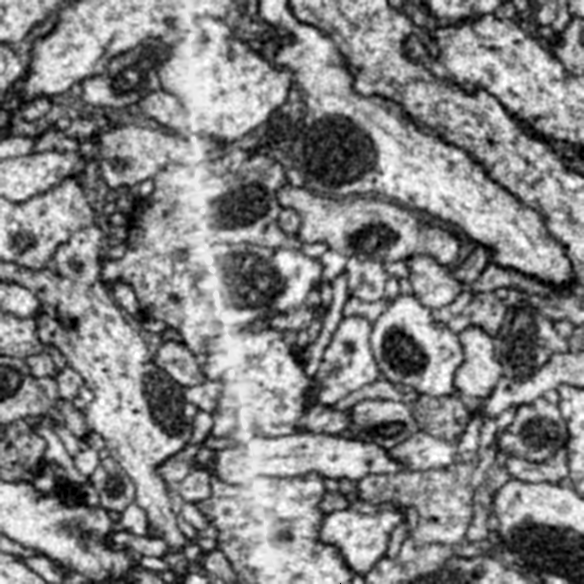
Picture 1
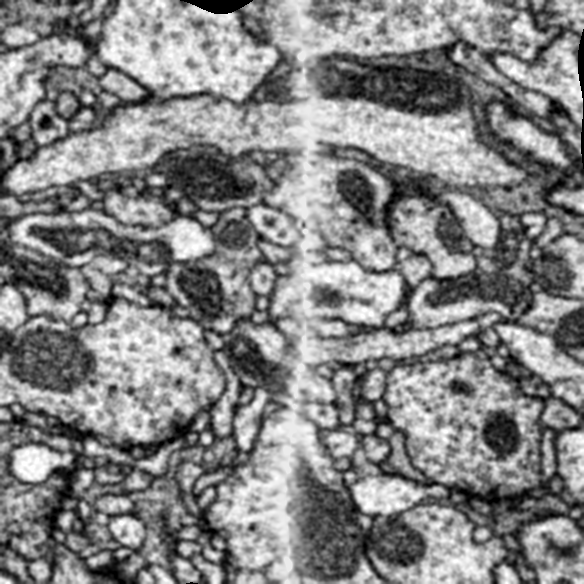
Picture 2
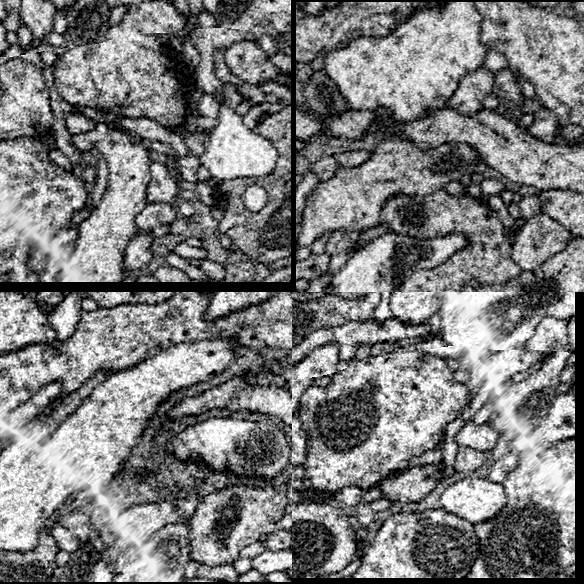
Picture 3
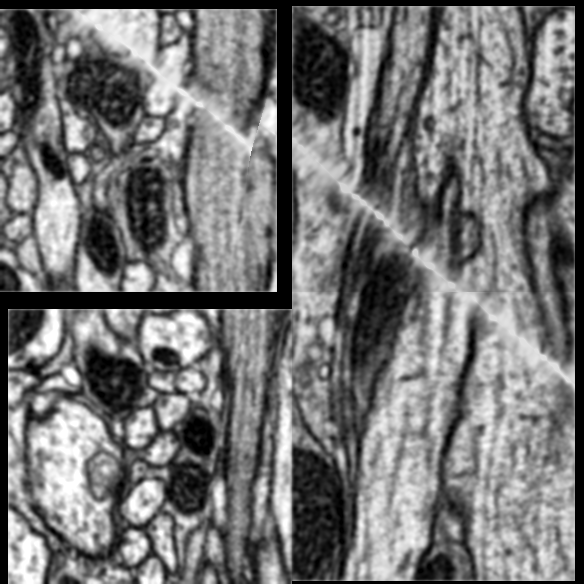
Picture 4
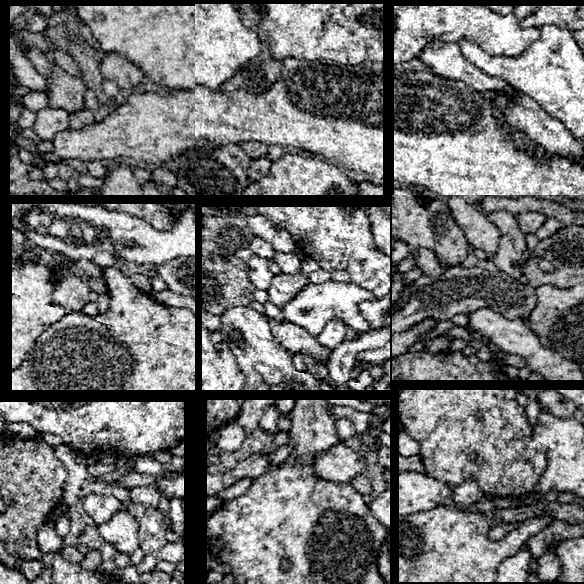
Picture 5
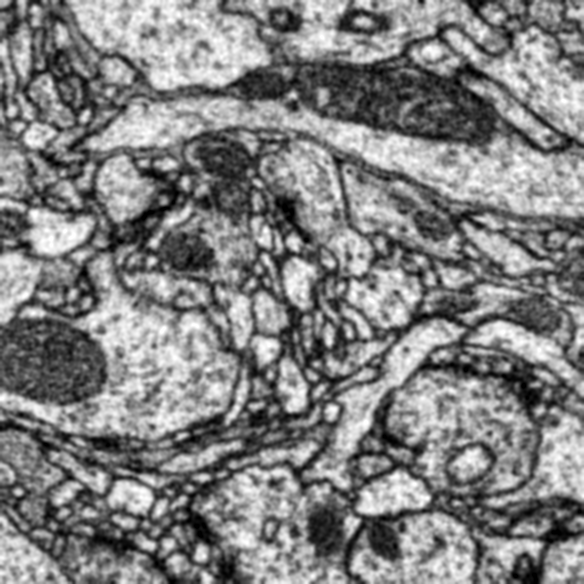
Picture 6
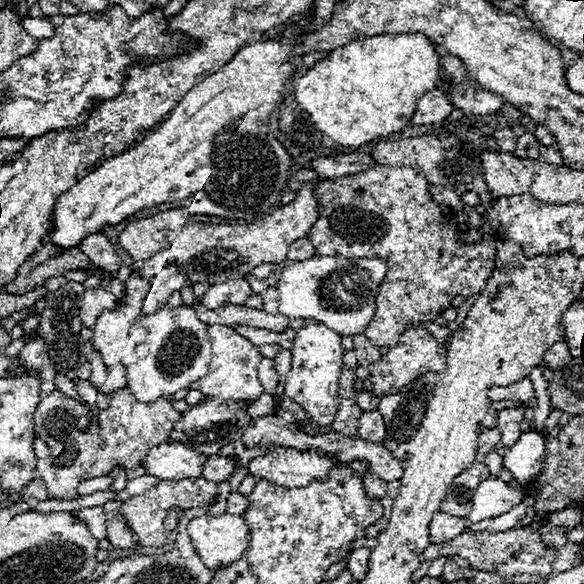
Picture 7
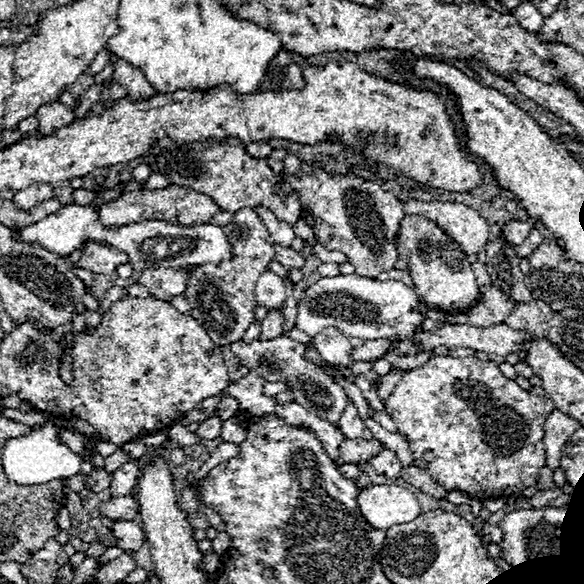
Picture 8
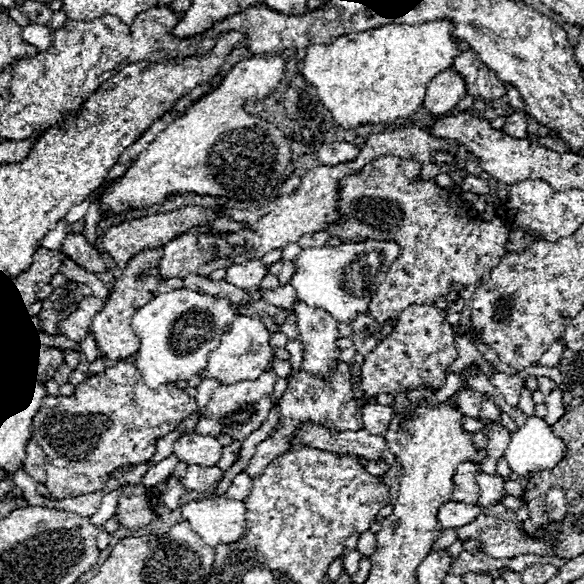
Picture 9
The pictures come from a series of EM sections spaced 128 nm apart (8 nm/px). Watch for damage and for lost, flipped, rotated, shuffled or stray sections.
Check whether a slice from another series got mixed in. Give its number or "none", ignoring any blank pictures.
4

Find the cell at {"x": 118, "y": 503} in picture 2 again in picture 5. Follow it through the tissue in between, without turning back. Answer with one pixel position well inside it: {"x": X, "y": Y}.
{"x": 102, "y": 508}

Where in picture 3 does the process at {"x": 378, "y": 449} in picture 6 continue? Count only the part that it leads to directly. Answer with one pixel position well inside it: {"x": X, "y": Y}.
{"x": 467, "y": 460}

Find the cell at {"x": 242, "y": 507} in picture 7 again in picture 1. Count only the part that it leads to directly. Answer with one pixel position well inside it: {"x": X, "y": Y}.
{"x": 334, "y": 502}

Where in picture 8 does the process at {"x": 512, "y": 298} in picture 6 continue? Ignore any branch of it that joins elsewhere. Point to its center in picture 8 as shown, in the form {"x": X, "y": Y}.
{"x": 494, "y": 307}

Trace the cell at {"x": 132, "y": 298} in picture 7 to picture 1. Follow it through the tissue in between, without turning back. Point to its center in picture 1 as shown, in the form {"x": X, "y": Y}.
{"x": 478, "y": 377}

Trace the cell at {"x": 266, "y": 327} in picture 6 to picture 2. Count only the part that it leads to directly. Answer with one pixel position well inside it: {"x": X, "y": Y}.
{"x": 383, "y": 343}

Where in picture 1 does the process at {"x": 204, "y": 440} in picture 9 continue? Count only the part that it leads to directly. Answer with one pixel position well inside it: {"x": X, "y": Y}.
{"x": 424, "y": 452}

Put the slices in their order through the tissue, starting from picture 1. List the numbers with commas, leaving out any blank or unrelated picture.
1, 7, 9, 3, 8, 2, 5, 6

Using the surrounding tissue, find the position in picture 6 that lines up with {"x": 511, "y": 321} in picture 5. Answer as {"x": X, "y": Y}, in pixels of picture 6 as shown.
{"x": 533, "y": 335}

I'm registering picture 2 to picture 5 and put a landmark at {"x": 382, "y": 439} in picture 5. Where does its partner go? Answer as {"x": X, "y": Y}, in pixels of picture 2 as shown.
{"x": 363, "y": 422}

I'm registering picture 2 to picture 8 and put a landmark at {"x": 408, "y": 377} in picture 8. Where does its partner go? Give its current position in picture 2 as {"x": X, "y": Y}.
{"x": 405, "y": 370}

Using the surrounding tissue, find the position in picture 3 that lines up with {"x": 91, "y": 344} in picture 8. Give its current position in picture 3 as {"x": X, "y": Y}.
{"x": 182, "y": 46}

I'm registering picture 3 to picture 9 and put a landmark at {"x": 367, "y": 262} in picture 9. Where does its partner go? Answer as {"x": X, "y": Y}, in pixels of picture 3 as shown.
{"x": 388, "y": 267}

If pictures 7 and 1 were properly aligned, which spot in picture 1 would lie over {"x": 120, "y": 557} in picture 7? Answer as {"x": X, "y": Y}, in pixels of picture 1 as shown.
{"x": 474, "y": 542}

